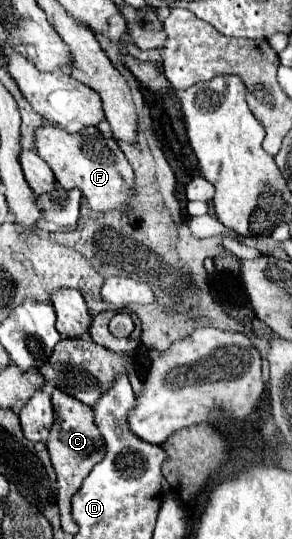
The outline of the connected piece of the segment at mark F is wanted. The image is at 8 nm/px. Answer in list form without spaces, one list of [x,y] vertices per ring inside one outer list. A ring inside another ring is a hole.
[[[42,126],[36,136],[38,156],[52,168],[58,184],[64,190],[78,188],[94,212],[110,212],[130,206],[134,194],[134,170],[126,160],[124,152],[118,148],[114,138],[104,136],[98,128],[86,128],[78,134],[66,134],[56,126]]]

